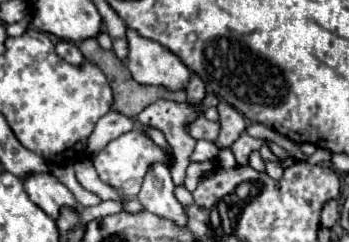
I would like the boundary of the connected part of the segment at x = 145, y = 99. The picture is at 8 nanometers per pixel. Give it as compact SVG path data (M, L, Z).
M95 38L91 40L83 40L79 42L79 50L81 54L93 62L95 66L99 66L103 70L103 74L107 76L109 84L111 84L111 90L113 90L113 110L119 112L119 114L125 114L129 118L137 118L149 104L157 102L157 100L173 100L173 102L185 102L185 92L167 92L165 88L159 88L159 86L141 86L137 84L133 78L127 78L127 66L125 64L119 64L119 58L111 52L111 50L103 50Z

